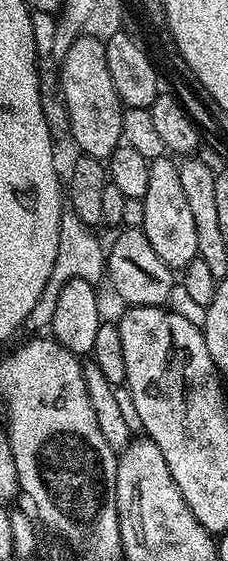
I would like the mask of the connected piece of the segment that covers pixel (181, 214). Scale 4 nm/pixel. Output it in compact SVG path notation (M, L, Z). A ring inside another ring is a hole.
M163 155L150 161L148 171L148 191L142 196L144 203L144 223L141 231L148 235L156 255L164 259L171 271L181 271L198 256L196 247L196 222L192 219L192 210L188 207L188 195L184 195L180 184L178 161Z

